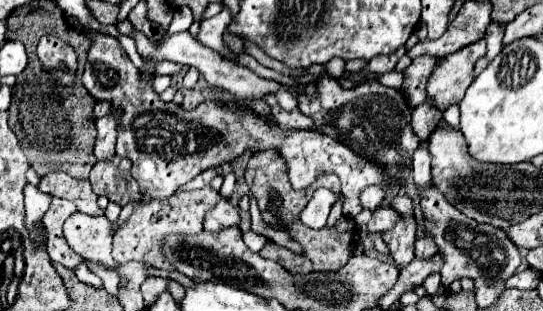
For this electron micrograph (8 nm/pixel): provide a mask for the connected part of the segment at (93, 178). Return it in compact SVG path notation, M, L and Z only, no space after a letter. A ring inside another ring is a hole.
M112 157L98 161L90 173L90 185L96 195L104 195L110 201L124 207L126 203L140 203L142 191L130 175L130 161L122 157Z

